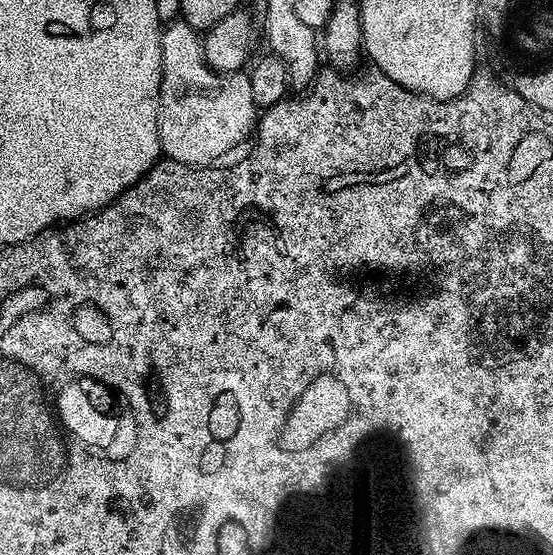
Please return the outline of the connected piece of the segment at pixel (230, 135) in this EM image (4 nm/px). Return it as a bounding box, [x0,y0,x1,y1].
[158,18,260,168]

